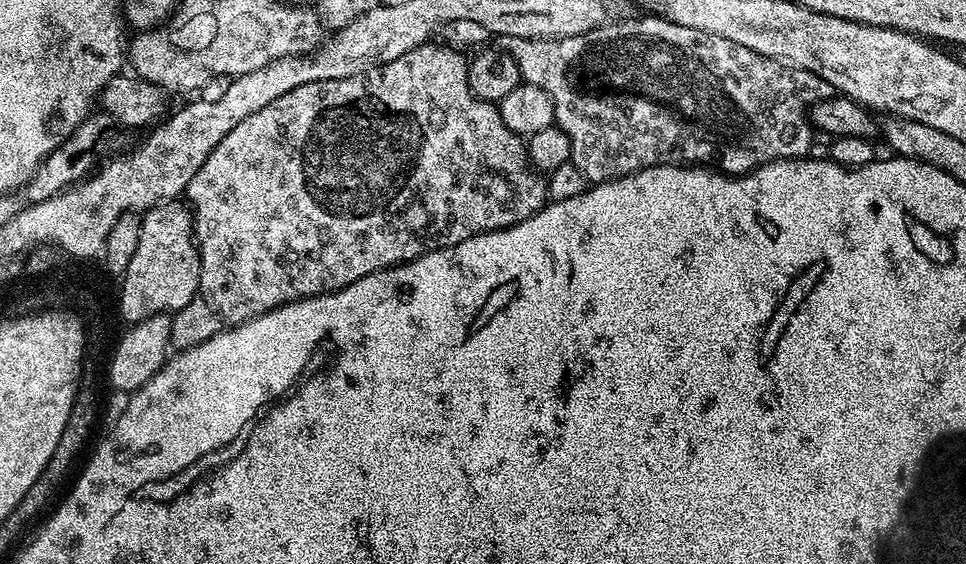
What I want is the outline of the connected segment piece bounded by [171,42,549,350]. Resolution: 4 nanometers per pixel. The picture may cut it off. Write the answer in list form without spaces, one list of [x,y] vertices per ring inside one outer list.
[[[443,42],[418,46],[402,54],[402,58],[364,71],[360,78],[351,75],[350,78],[330,79],[330,84],[316,82],[316,86],[311,86],[307,83],[306,88],[298,86],[298,90],[290,90],[290,94],[274,98],[269,105],[262,106],[262,110],[250,114],[250,118],[242,118],[242,122],[238,122],[238,126],[234,126],[234,130],[230,130],[230,134],[226,134],[226,138],[210,150],[206,162],[198,166],[198,174],[190,178],[186,196],[192,209],[196,246],[200,249],[200,285],[192,301],[172,316],[171,347],[176,350],[198,346],[214,338],[214,334],[226,332],[283,304],[337,292],[358,282],[358,278],[416,260],[439,248],[454,246],[479,232],[514,226],[538,214],[549,199],[545,177],[528,161],[525,137],[508,129],[506,122],[502,122],[499,107],[493,101],[476,99],[468,85],[465,53]]]

